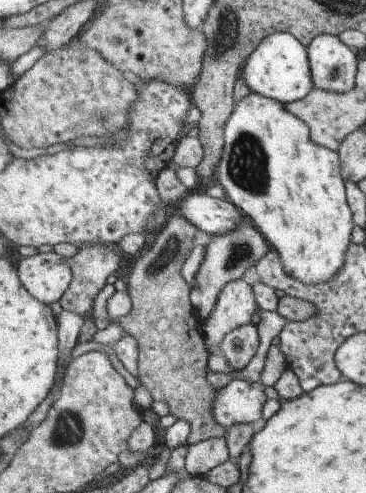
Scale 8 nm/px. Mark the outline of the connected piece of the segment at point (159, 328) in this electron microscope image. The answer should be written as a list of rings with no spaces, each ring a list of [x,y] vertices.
[[[180,210],[176,211],[175,214],[165,223],[165,225],[158,231],[156,234],[150,238],[150,243],[145,249],[145,252],[138,258],[135,259],[135,264],[129,273],[129,282],[128,282],[128,292],[133,299],[133,308],[132,311],[125,317],[119,318],[119,325],[124,329],[124,333],[128,333],[130,336],[134,337],[138,341],[140,347],[140,356],[138,371],[140,373],[140,381],[148,387],[149,393],[152,395],[154,400],[163,401],[167,403],[170,407],[170,413],[174,414],[178,419],[184,419],[191,423],[191,432],[188,438],[188,443],[197,444],[209,439],[220,439],[224,438],[227,435],[227,431],[214,419],[213,416],[213,401],[217,396],[216,391],[212,390],[212,387],[206,383],[204,377],[206,377],[206,369],[208,369],[208,355],[207,347],[205,344],[204,335],[200,330],[197,330],[195,324],[198,321],[196,315],[196,307],[193,305],[191,300],[191,285],[182,277],[182,267],[186,263],[193,253],[195,247],[195,240],[199,235],[199,227],[192,221],[189,220]]]

